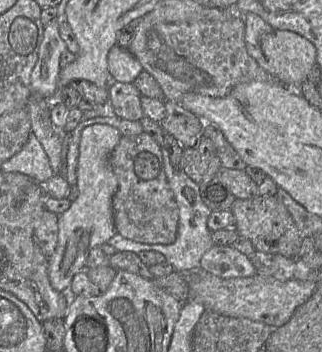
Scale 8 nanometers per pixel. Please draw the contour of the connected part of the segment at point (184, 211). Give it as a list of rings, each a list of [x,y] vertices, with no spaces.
[[[162,147],[161,151],[166,178],[179,208],[178,230],[175,242],[168,245],[139,243],[126,239],[117,233],[107,243],[117,251],[129,251],[135,254],[141,251],[158,251],[165,256],[166,261],[175,268],[175,271],[186,274],[201,268],[200,261],[202,256],[213,246],[212,232],[207,225],[213,211],[203,202],[200,194],[200,185],[188,177],[184,171],[178,171],[172,166],[170,154],[166,147]]]

